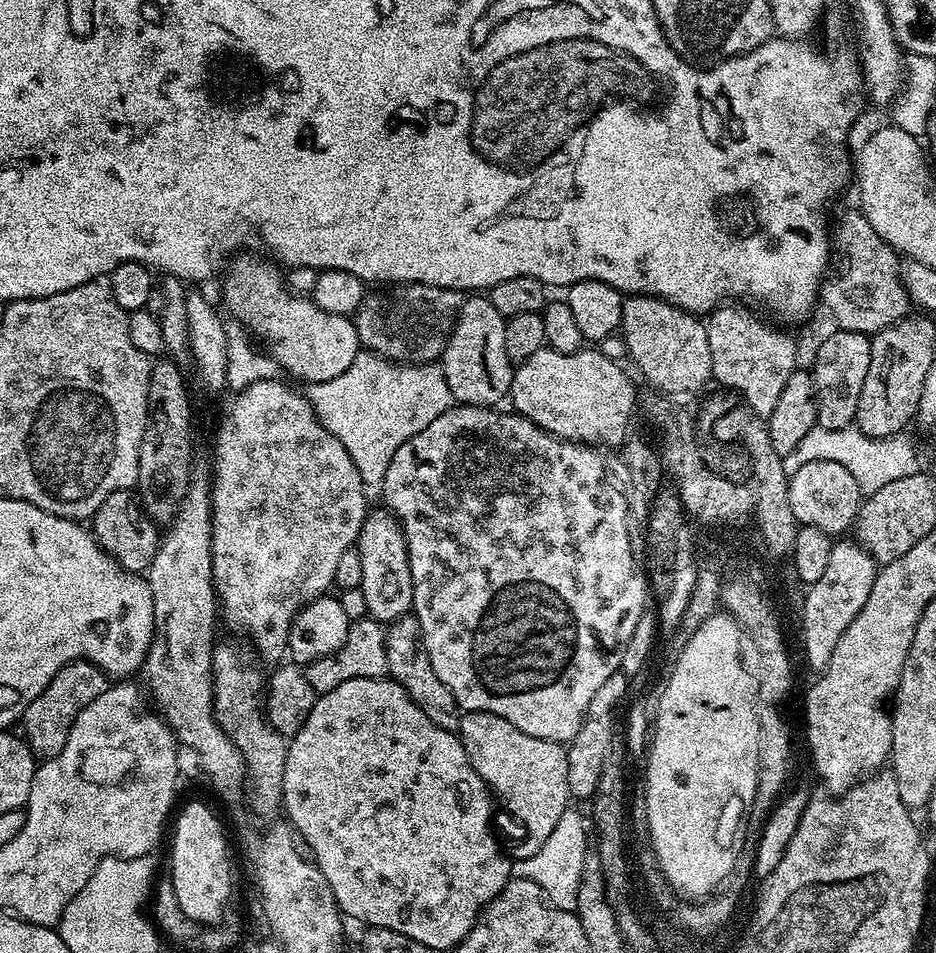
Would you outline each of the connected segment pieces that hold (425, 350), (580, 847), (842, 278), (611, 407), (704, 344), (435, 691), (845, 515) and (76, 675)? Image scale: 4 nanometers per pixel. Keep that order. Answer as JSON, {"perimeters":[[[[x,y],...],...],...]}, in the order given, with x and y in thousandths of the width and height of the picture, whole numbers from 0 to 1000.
{"perimeters":[[[[429,298],[420,301],[418,304],[406,304],[410,306],[397,306],[394,305],[390,310],[387,321],[381,325],[378,333],[378,339],[380,342],[380,349],[385,356],[386,366],[401,369],[403,374],[409,374],[412,378],[422,378],[424,380],[431,380],[434,382],[459,382],[469,379],[474,371],[474,364],[476,359],[481,355],[483,344],[487,341],[487,328],[491,326],[491,322],[496,320],[498,311],[495,305],[485,302],[469,302],[468,300],[455,300],[454,298]]],[[[609,846],[603,851],[600,858],[596,858],[596,864],[592,866],[588,879],[579,884],[579,889],[572,896],[566,896],[566,900],[561,902],[548,901],[546,903],[546,918],[552,923],[571,925],[571,930],[578,932],[581,941],[592,951],[596,951],[596,955],[614,957],[622,913],[626,900],[630,897],[628,871],[630,872],[630,869],[625,857],[623,860],[614,852],[614,847]]],[[[911,220],[900,224],[893,240],[890,238],[887,246],[891,251],[891,259],[887,264],[887,284],[877,297],[874,315],[877,320],[881,319],[885,322],[885,327],[893,339],[890,341],[900,348],[935,350],[957,336],[965,336],[971,331],[972,316],[964,293],[963,270],[940,249],[938,241],[929,237],[922,222]]],[[[584,363],[576,365],[566,376],[550,383],[547,392],[546,427],[554,435],[571,443],[579,451],[599,462],[613,462],[618,466],[634,468],[662,468],[672,455],[671,444],[675,441],[675,427],[681,427],[682,413],[675,399],[666,390],[663,383],[645,375],[641,368],[621,367],[613,371],[600,371]]],[[[668,310],[665,317],[665,338],[660,348],[669,359],[670,377],[679,381],[681,388],[697,402],[696,406],[705,411],[739,410],[747,412],[748,406],[761,399],[759,355],[754,355],[755,345],[755,339],[745,328],[729,325],[701,311]]],[[[437,644],[418,652],[413,656],[410,668],[412,669],[412,695],[415,696],[415,709],[438,728],[438,732],[472,766],[487,768],[491,762],[494,744],[481,728],[476,716],[464,707],[464,699],[459,699],[459,686],[455,686],[455,678],[451,669],[451,657],[443,644]]],[[[861,485],[861,489],[848,493],[848,497],[841,501],[841,506],[844,535],[855,552],[870,552],[887,563],[897,565],[905,559],[902,558],[905,554],[907,557],[913,551],[921,528],[921,517],[917,506],[912,506],[912,497],[908,497],[908,493],[900,489],[900,485]]],[[[80,693],[66,699],[66,703],[53,711],[49,724],[45,724],[45,728],[41,728],[41,732],[36,732],[36,737],[32,737],[26,746],[24,772],[30,778],[34,792],[50,795],[62,791],[62,787],[71,783],[71,774],[75,774],[75,762],[79,762],[79,753],[83,753],[83,749],[88,749],[88,745],[92,745],[92,741],[96,741],[96,737],[100,737],[100,732],[105,732],[105,728],[112,726],[116,720],[116,710],[95,693]]]]}

